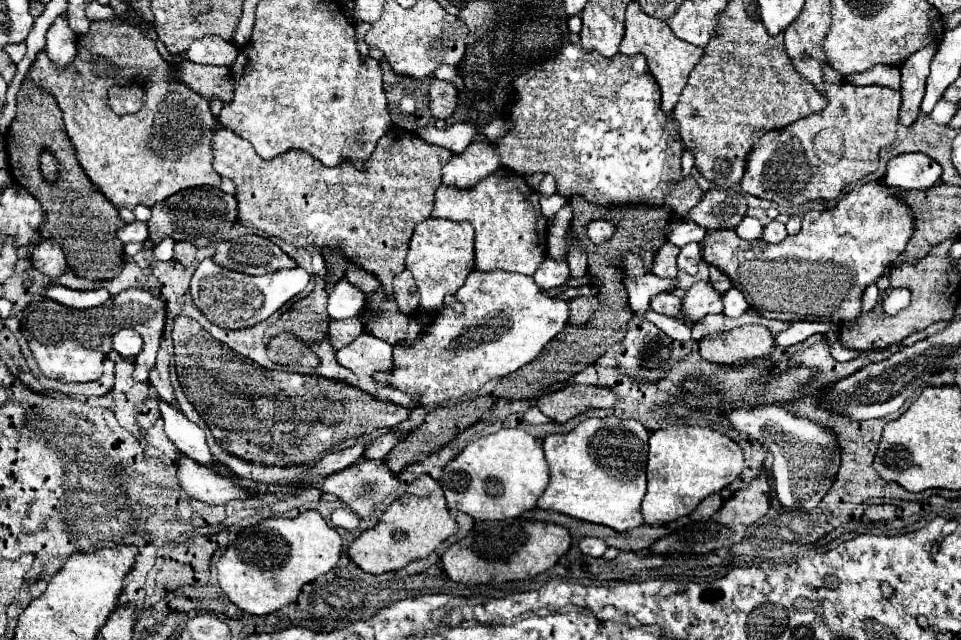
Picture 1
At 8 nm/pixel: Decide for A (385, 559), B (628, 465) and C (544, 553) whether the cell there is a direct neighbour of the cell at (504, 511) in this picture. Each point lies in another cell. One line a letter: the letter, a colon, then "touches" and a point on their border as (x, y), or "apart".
A: touches (444, 496)
B: touches (549, 472)
C: touches (498, 520)

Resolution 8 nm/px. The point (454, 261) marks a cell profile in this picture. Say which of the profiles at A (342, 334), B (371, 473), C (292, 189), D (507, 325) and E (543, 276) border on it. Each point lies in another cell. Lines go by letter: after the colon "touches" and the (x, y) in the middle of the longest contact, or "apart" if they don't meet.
A: apart
B: apart
C: touches (410, 239)
D: touches (464, 280)
E: apart

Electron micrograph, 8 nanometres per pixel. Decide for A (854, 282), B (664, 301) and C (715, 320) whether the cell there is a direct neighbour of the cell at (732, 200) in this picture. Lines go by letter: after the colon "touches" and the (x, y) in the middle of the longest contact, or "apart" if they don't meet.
A: touches (720, 229)
B: apart
C: apart

